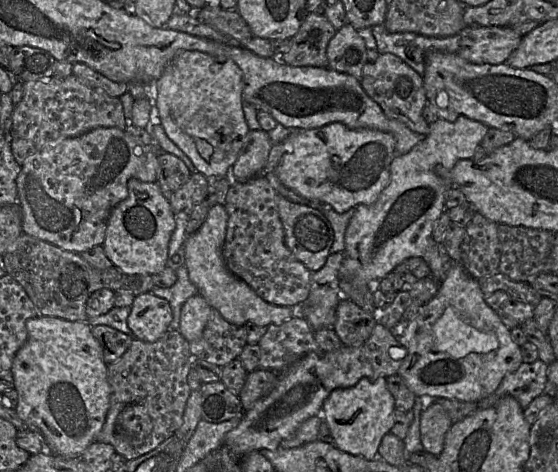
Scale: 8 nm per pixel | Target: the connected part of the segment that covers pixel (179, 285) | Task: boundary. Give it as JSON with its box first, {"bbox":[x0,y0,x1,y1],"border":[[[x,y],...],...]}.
{"bbox":[151,266,198,331],"border":[[[185,266],[178,269],[172,268],[175,271],[177,280],[170,288],[154,287],[151,293],[156,297],[166,300],[171,308],[172,322],[168,331],[179,331],[181,309],[184,303],[192,296],[198,294],[196,286],[190,281],[188,271]]]}

